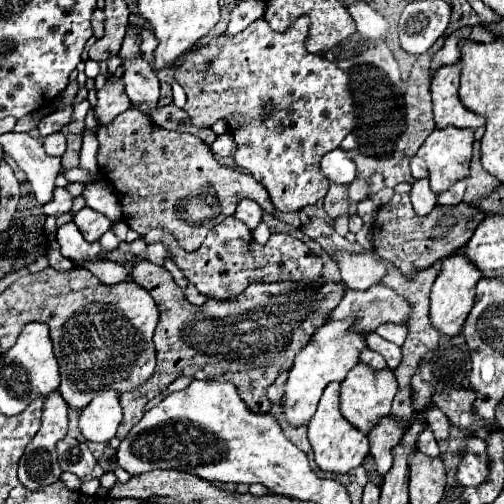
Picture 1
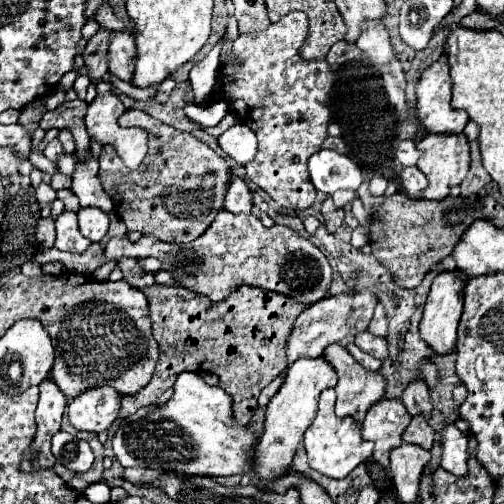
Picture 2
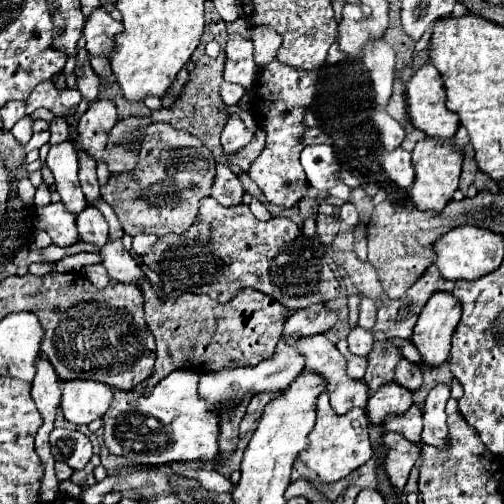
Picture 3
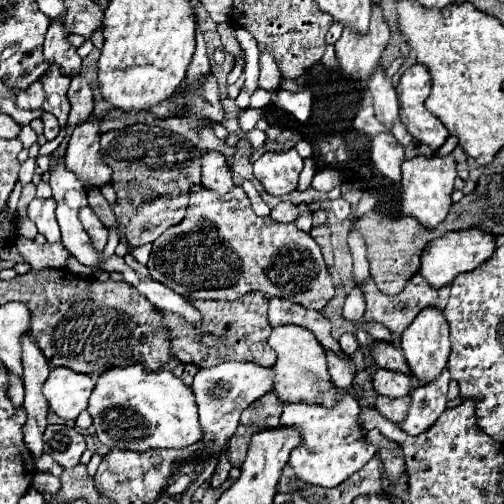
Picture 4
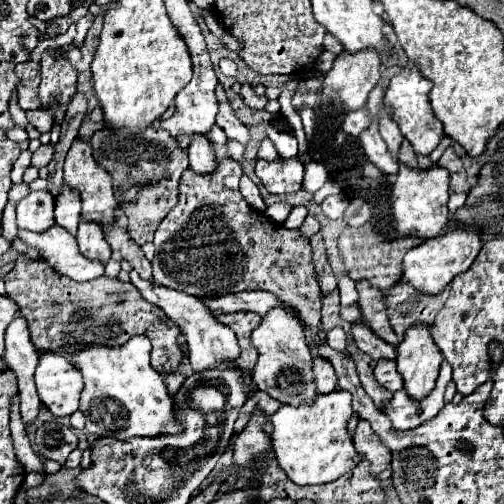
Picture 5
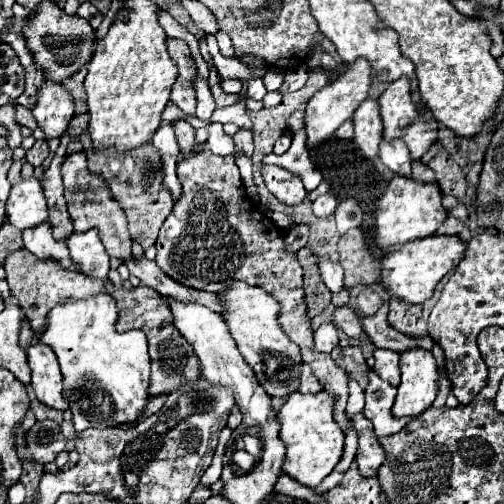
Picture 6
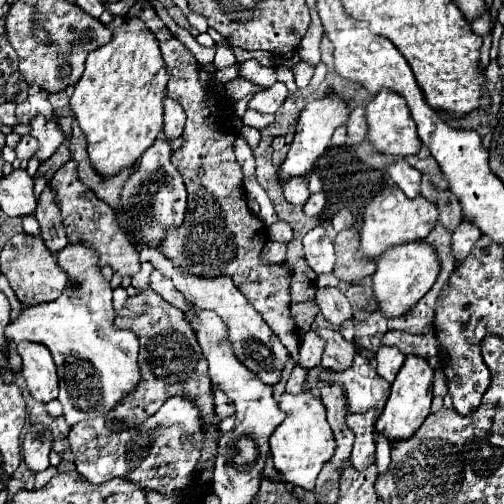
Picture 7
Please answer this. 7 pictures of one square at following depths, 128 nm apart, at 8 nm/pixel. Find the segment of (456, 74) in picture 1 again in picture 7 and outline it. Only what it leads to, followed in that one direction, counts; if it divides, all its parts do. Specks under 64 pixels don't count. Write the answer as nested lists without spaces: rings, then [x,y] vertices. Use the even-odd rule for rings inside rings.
[[[378,92],[372,102],[366,106],[366,122],[368,122],[368,142],[386,156],[398,158],[398,156],[410,156],[420,150],[420,140],[416,136],[416,126],[414,120],[408,112],[408,106],[396,92]]]

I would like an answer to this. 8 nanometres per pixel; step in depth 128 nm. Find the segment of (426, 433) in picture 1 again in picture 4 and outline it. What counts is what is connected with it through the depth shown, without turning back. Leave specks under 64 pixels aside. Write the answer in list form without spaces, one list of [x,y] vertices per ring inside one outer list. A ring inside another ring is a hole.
[[[376,394],[376,410],[392,422],[400,422],[404,418],[406,408],[408,408],[408,396],[388,398],[388,396],[378,396]]]

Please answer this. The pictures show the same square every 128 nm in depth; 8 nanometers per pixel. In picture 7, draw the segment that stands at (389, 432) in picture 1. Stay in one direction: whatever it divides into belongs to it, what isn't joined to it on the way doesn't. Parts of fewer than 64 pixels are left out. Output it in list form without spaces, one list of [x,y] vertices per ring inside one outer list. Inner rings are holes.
[[[382,346],[378,352],[376,352],[376,362],[378,362],[378,374],[388,380],[388,382],[394,382],[398,370],[402,368],[406,356],[398,350],[398,348],[392,348],[392,346]]]

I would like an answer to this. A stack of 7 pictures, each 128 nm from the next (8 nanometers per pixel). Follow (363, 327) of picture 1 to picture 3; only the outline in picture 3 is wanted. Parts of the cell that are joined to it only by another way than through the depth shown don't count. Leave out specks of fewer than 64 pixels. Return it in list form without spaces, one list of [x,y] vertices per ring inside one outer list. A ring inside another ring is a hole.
[[[310,304],[304,310],[296,310],[284,326],[282,336],[312,336],[336,324],[336,312],[328,310],[324,304]],[[280,340],[280,344],[276,346],[276,354],[266,362],[260,362],[256,366],[222,368],[216,372],[200,374],[198,392],[200,392],[200,398],[210,406],[210,412],[222,420],[224,414],[230,414],[240,404],[240,400],[244,400],[244,396],[248,396],[248,394],[254,396],[260,392],[280,392],[280,390],[288,388],[292,384],[292,380],[300,374],[302,366],[304,366],[304,358],[300,358],[300,354],[294,348],[286,346]]]

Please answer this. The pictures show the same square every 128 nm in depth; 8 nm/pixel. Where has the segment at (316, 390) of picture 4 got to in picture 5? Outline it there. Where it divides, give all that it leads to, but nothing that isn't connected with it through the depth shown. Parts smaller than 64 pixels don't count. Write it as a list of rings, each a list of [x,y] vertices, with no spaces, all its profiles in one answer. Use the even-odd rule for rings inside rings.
[[[274,306],[250,334],[252,346],[258,350],[258,362],[252,368],[252,382],[258,390],[270,394],[282,404],[312,402],[316,390],[312,384],[312,354],[306,344],[300,320],[284,306]]]

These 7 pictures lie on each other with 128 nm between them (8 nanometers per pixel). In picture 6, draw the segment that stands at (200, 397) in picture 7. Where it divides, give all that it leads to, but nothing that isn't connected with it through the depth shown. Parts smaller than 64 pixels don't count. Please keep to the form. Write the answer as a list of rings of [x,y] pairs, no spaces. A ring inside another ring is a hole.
[[[108,286],[108,292],[114,296],[118,304],[118,324],[116,328],[120,332],[138,328],[146,334],[148,344],[150,344],[150,360],[152,360],[152,376],[150,376],[150,386],[148,394],[156,397],[164,392],[177,390],[182,384],[198,382],[202,378],[200,374],[200,362],[194,354],[194,348],[184,340],[184,336],[178,332],[172,320],[172,310],[166,304],[166,300],[160,296],[160,292],[148,288],[148,286],[136,286],[132,290],[126,288],[116,288]]]

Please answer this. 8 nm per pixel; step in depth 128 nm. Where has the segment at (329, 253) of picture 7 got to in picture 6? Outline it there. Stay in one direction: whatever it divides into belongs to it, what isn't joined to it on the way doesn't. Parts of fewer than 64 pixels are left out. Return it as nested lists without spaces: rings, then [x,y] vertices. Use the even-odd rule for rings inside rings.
[[[318,256],[318,270],[320,270],[320,276],[322,276],[324,284],[332,292],[338,292],[338,290],[344,288],[344,282],[342,282],[342,266],[338,262],[334,262],[328,256]]]

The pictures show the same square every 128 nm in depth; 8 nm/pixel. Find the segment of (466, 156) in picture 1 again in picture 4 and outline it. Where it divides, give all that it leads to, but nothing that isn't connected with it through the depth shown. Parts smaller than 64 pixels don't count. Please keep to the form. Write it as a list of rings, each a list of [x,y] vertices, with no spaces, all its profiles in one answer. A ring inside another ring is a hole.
[[[416,156],[410,160],[404,160],[402,164],[402,214],[416,218],[424,228],[436,228],[450,210],[450,194],[454,190],[454,178],[456,178],[456,162],[452,156],[446,158],[424,158]]]

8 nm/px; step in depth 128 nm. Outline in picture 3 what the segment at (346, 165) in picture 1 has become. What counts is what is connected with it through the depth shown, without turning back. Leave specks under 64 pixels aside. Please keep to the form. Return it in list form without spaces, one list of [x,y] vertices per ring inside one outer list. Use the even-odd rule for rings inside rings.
[[[326,144],[306,146],[302,150],[302,166],[310,186],[318,190],[328,190],[334,184],[336,176],[342,176],[344,184],[348,184],[350,188],[362,184],[362,180],[352,170],[346,170],[338,164],[332,146]]]

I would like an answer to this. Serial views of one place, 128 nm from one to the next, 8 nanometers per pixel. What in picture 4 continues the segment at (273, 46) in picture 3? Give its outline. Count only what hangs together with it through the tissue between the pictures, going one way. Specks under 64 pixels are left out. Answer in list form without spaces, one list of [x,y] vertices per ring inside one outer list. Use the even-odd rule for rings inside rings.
[[[264,52],[260,56],[260,88],[274,92],[280,88],[280,82],[282,82],[282,76],[280,76],[280,70],[276,68],[276,62],[272,60],[272,54]]]

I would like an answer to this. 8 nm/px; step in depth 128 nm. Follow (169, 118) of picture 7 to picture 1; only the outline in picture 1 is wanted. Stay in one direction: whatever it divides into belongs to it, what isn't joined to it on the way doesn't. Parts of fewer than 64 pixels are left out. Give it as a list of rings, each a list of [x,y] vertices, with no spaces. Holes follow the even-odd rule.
[[[242,198],[236,206],[236,214],[234,214],[238,220],[242,220],[244,224],[248,224],[248,228],[256,228],[258,222],[262,220],[262,208],[250,200],[250,198]]]

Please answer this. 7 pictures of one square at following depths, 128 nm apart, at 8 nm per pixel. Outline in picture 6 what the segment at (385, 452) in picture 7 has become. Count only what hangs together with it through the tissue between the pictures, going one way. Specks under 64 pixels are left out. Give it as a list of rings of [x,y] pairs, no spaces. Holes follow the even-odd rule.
[[[370,368],[368,370],[368,386],[364,390],[366,396],[366,406],[362,414],[372,420],[376,438],[384,438],[390,434],[396,434],[404,428],[404,422],[408,420],[396,420],[390,412],[396,396],[396,388],[390,386],[388,382],[380,380],[380,376]]]

